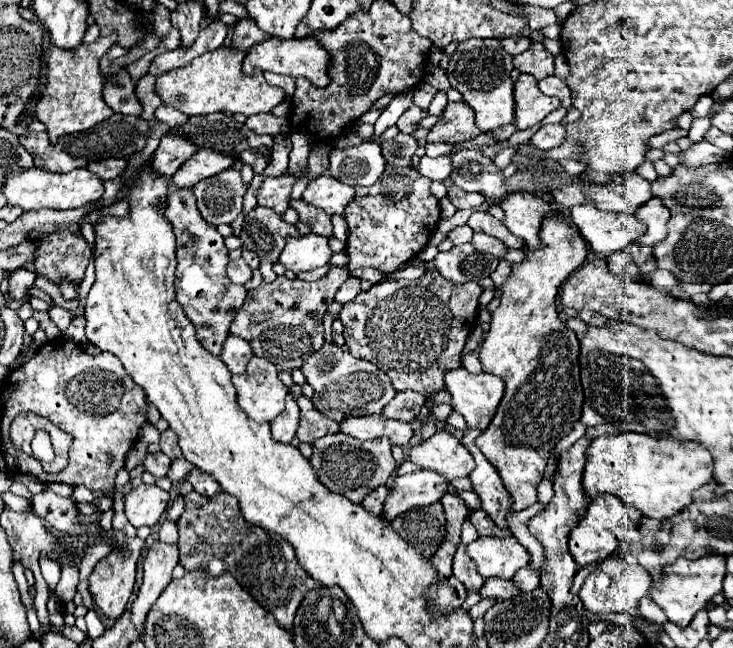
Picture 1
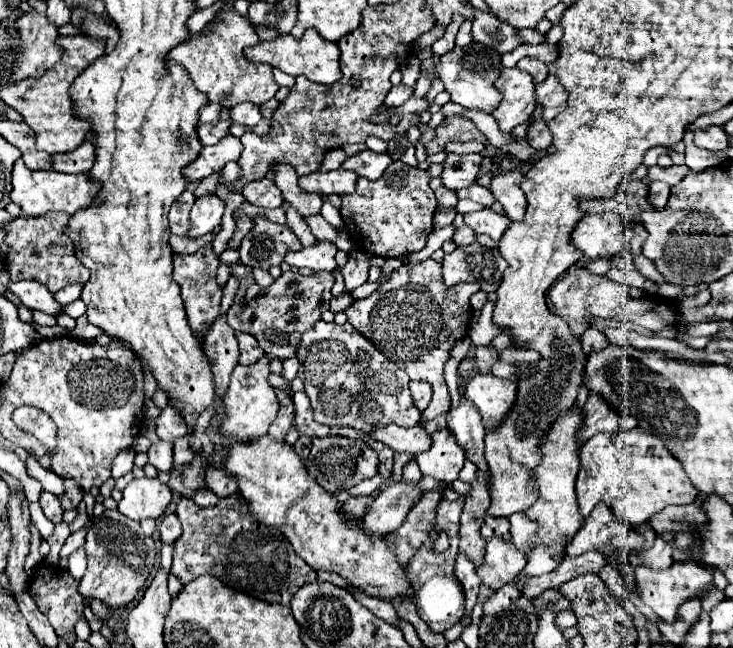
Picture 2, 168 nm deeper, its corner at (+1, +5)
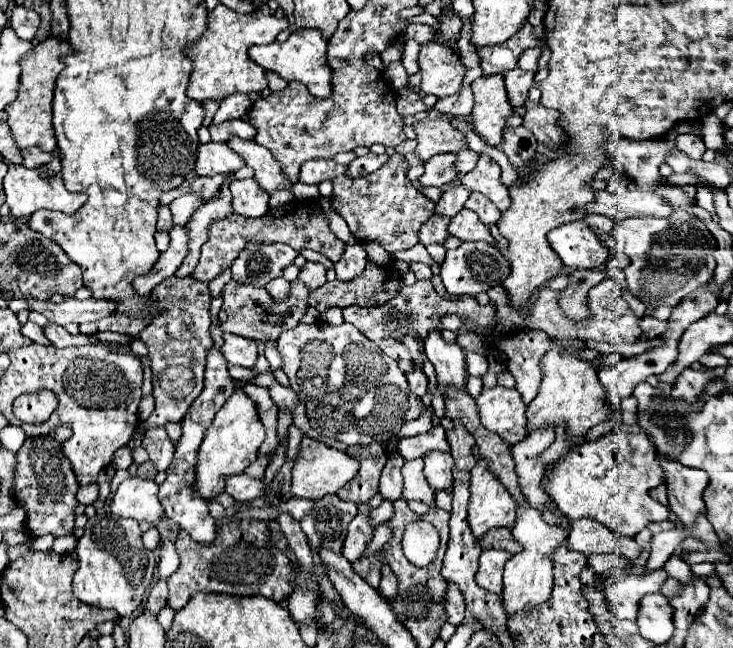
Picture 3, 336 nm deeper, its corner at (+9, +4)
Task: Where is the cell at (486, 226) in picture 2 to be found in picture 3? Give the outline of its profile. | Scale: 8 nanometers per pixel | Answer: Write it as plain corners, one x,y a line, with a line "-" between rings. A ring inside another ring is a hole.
460,210
448,224
448,232
456,238
460,238
462,242
466,240
482,240
488,244
494,244
494,238
490,234
490,230
478,220
476,212
470,210

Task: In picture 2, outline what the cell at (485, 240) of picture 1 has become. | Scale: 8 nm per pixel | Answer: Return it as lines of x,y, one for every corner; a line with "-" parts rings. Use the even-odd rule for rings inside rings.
456,213
454,225
456,225
456,233
454,233
452,241
454,241
456,245
470,245
470,243
476,241
476,233
464,223
464,215
462,215
462,213

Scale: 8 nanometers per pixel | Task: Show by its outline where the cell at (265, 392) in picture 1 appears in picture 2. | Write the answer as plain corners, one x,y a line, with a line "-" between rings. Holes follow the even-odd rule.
264,355
254,365
236,365
230,375
230,385
226,391
226,417
222,423
222,433
232,439
252,441
256,437
262,437
268,433
270,423
278,415
278,399
274,393
274,387
268,383
270,375
270,359

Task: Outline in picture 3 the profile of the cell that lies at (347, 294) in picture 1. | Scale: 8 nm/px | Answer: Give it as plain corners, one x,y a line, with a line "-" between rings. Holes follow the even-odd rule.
354,244
354,246
346,246
346,252
342,254
342,258
336,262
336,278
338,280
352,280
354,276
358,276
364,266
366,266
366,250
362,244

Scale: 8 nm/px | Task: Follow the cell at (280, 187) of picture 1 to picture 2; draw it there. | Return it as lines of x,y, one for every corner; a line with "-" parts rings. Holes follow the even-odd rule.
258,179
244,185
244,197
248,203
262,207
262,209
278,209
282,207
282,193
274,187
272,179

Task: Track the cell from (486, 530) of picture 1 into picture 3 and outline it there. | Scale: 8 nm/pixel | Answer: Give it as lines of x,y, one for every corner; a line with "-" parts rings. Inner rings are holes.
494,528
494,530
486,532
480,546
484,550
486,548
504,548
504,550
510,550
512,554
522,550
522,546
512,538
512,532
508,528

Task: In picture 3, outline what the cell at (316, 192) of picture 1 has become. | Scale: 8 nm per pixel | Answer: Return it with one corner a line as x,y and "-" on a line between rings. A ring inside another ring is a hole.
310,160
302,164
300,182
304,184
320,184
322,180
334,180
336,176
344,174
346,166
336,164
334,160

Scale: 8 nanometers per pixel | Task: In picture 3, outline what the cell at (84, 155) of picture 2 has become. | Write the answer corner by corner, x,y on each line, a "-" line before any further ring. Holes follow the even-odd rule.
28,148
28,150
22,150
22,156
24,156
24,166
38,168
50,162
50,158
60,158
60,152
42,152
38,148

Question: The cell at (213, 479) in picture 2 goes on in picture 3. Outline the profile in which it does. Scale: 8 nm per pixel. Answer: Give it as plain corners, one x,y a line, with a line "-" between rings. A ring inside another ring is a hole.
246,474
230,476
226,480
226,492
240,502
250,502
264,494
264,480
262,478
250,478

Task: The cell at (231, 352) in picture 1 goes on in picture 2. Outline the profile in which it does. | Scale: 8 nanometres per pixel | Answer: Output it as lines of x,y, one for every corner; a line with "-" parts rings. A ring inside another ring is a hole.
236,333
236,339
240,345
240,363
242,365
252,365
264,355
264,351
258,347
258,341
252,335

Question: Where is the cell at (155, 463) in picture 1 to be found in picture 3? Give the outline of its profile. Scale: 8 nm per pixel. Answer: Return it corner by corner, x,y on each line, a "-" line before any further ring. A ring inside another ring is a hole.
164,428
146,430
142,446
150,454
150,460
156,464
158,470
168,470
168,466
170,466
170,462
174,458
174,444
168,438

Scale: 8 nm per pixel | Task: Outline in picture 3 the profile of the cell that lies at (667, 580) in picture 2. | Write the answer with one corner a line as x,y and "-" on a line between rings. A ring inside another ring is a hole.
656,570
644,576
638,574
612,574
601,584
610,612
618,619
635,621
638,618
638,602
650,592
660,592
668,574

